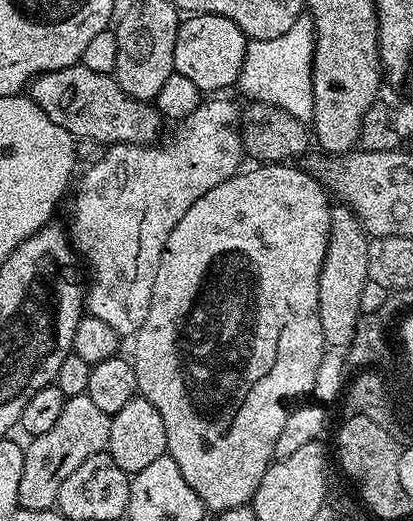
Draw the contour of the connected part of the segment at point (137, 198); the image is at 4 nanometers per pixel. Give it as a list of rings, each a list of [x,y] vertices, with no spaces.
[[[214,96],[211,98],[214,98],[211,102],[210,99],[203,101],[202,105],[196,108],[196,112],[192,112],[192,116],[188,116],[184,121],[177,123],[173,127],[174,135],[171,136],[170,142],[164,143],[165,141],[163,141],[161,144],[151,144],[149,146],[121,142],[115,146],[105,147],[101,160],[99,162],[90,162],[87,165],[87,170],[82,174],[82,179],[80,179],[80,174],[76,185],[73,187],[74,207],[70,210],[68,234],[72,239],[75,251],[81,257],[83,254],[86,257],[87,264],[90,265],[90,278],[88,274],[88,289],[84,294],[84,306],[89,317],[104,320],[104,324],[108,324],[108,328],[112,328],[119,336],[137,334],[148,316],[148,308],[152,304],[152,284],[156,284],[156,268],[160,264],[164,244],[168,244],[168,236],[172,236],[172,228],[176,228],[176,224],[180,224],[180,220],[186,215],[188,208],[192,208],[192,204],[196,204],[196,200],[200,200],[200,196],[204,196],[204,192],[212,192],[212,188],[216,188],[216,184],[224,184],[224,180],[228,180],[234,174],[239,173],[240,167],[243,165],[243,163],[241,164],[241,162],[244,162],[244,151],[240,133],[240,106],[237,106],[234,102],[229,102],[226,96]]]

